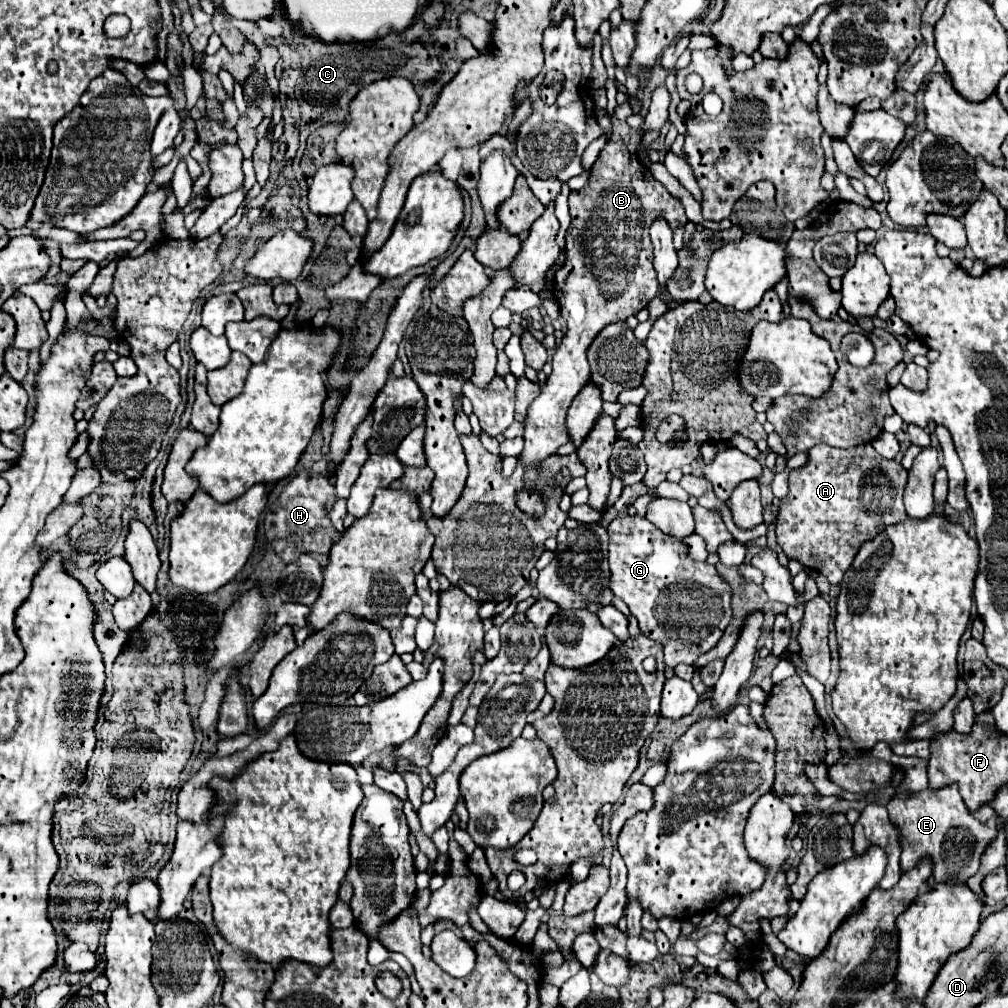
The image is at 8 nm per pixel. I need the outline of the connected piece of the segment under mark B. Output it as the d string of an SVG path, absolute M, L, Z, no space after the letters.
M626 101L624 105L616 105L612 113L612 137L608 139L606 147L600 151L588 185L582 191L572 191L568 197L572 223L566 231L566 263L562 269L556 271L554 277L554 297L560 305L562 317L568 321L568 331L564 339L558 343L556 353L552 357L552 373L542 385L540 395L532 401L528 407L528 415L524 421L524 451L518 457L524 467L524 481L536 481L542 475L542 461L558 451L558 447L570 443L570 433L566 427L566 413L572 403L572 399L580 393L580 389L590 381L590 363L586 357L586 351L590 343L596 339L596 335L610 323L620 323L628 315L636 315L640 309L644 309L650 299L658 293L658 281L654 275L652 265L652 243L648 237L650 223L662 215L666 221L670 221L672 227L686 225L686 213L684 207L664 189L662 183L658 183L652 173L646 169L644 163L638 159L638 143L640 135L626 123L626 119L632 115L632 107Z

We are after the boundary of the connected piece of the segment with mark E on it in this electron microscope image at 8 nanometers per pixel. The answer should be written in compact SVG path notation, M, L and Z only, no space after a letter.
M956 783L916 793L896 793L886 807L890 811L890 819L900 827L902 871L912 869L922 857L932 857L934 881L966 881L976 875L984 849L996 837L996 821L980 823L974 819L960 797Z

